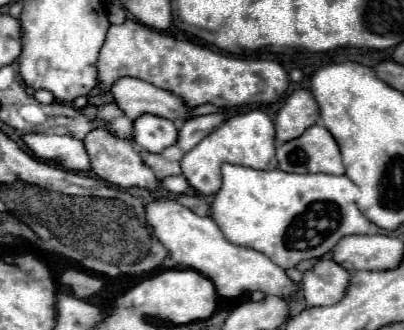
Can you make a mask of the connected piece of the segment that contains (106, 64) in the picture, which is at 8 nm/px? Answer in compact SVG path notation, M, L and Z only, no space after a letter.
M133 19L109 27L105 43L99 51L97 71L99 85L95 85L95 89L87 95L89 105L95 107L111 103L111 85L121 77L137 77L149 81L155 87L183 97L191 107L203 103L213 103L219 107L273 103L285 93L289 85L287 71L277 61L223 55L187 39L175 39L171 35L153 31Z

